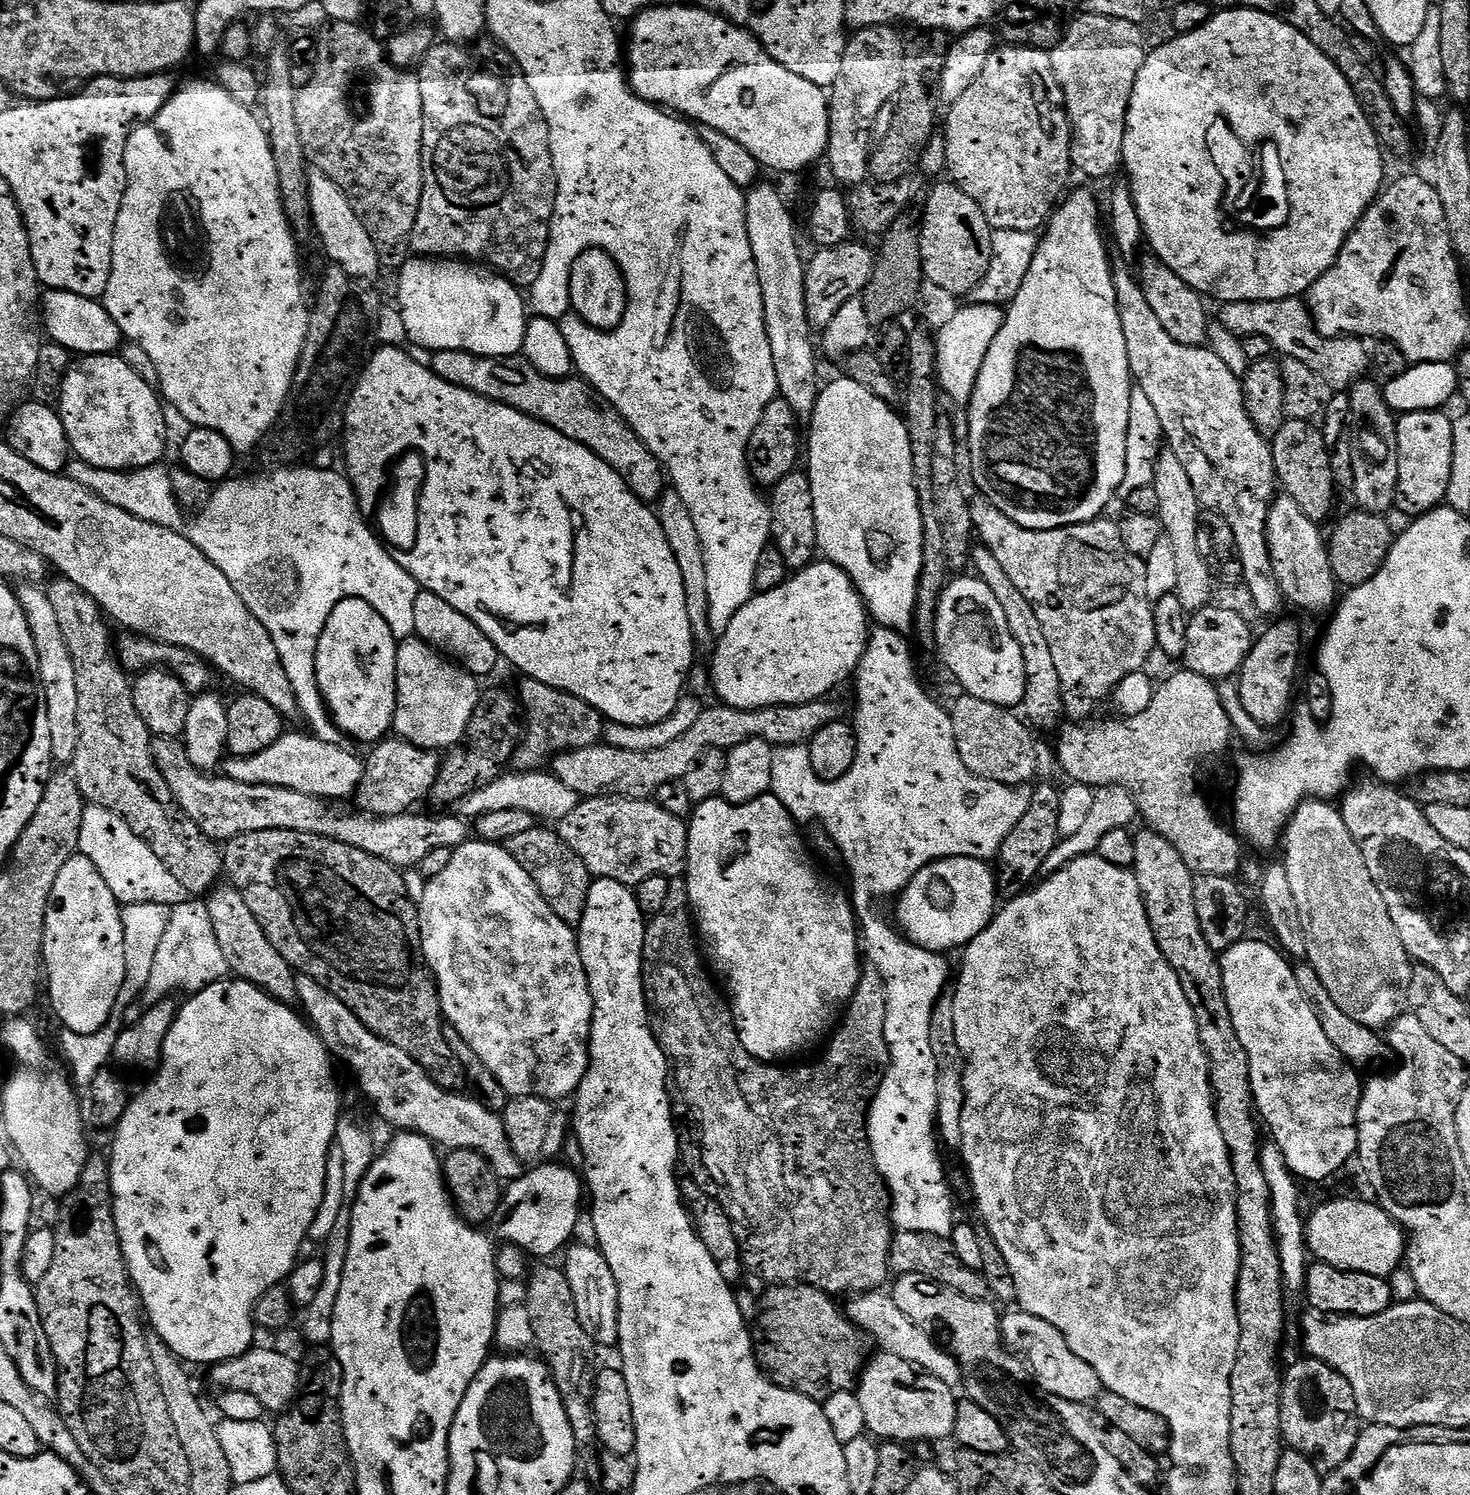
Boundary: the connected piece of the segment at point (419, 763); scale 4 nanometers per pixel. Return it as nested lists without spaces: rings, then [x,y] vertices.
[[[385,738],[379,743],[375,745],[376,748],[373,750],[369,756],[366,756],[366,763],[364,766],[364,777],[362,778],[362,782],[360,783],[360,787],[356,790],[356,795],[354,797],[355,807],[362,812],[373,812],[376,816],[401,816],[404,812],[412,812],[415,809],[415,804],[419,802],[419,800],[427,801],[429,799],[430,793],[432,791],[432,787],[434,786],[434,782],[438,778],[438,774],[440,773],[440,766],[442,763],[441,757],[437,755],[435,751],[428,751],[426,749],[419,748],[416,745],[412,745],[411,742],[402,740],[399,738]]]

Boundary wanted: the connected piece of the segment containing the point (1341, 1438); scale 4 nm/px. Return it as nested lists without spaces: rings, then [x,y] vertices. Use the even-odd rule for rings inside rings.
[[[1303,1358],[1297,1364],[1287,1365],[1283,1373],[1284,1389],[1280,1395],[1280,1434],[1283,1443],[1291,1451],[1301,1452],[1311,1460],[1312,1465],[1322,1474],[1333,1472],[1354,1450],[1362,1431],[1360,1411],[1354,1398],[1354,1390],[1338,1370],[1334,1370],[1326,1362]]]

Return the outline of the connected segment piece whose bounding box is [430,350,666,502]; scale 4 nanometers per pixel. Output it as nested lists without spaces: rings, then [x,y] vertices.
[[[442,350],[431,353],[430,367],[440,378],[454,386],[462,386],[482,398],[510,406],[558,430],[558,434],[566,434],[566,438],[586,446],[595,456],[602,458],[602,462],[610,465],[639,500],[659,501],[666,476],[656,455],[636,437],[636,431],[620,417],[620,413],[597,395],[585,380],[555,380],[534,370],[531,362],[520,354],[479,356],[462,350]]]

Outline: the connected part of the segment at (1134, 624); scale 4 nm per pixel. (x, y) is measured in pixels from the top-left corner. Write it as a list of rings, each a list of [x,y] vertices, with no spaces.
[[[977,495],[971,505],[972,527],[978,533],[979,543],[998,558],[1002,570],[1010,574],[1010,582],[1018,586],[1034,614],[1038,614],[1038,622],[1042,622],[1042,634],[1046,634],[1046,642],[1050,642],[1058,682],[1062,682],[1064,712],[1072,715],[1069,717],[1073,721],[1087,721],[1095,713],[1092,711],[1108,695],[1109,699],[1126,677],[1141,671],[1152,652],[1157,651],[1156,619],[1152,613],[1154,601],[1148,597],[1145,561],[1126,550],[1120,525],[1115,519],[1101,518],[1054,530],[1030,530],[1006,518],[1006,514],[985,496]]]

